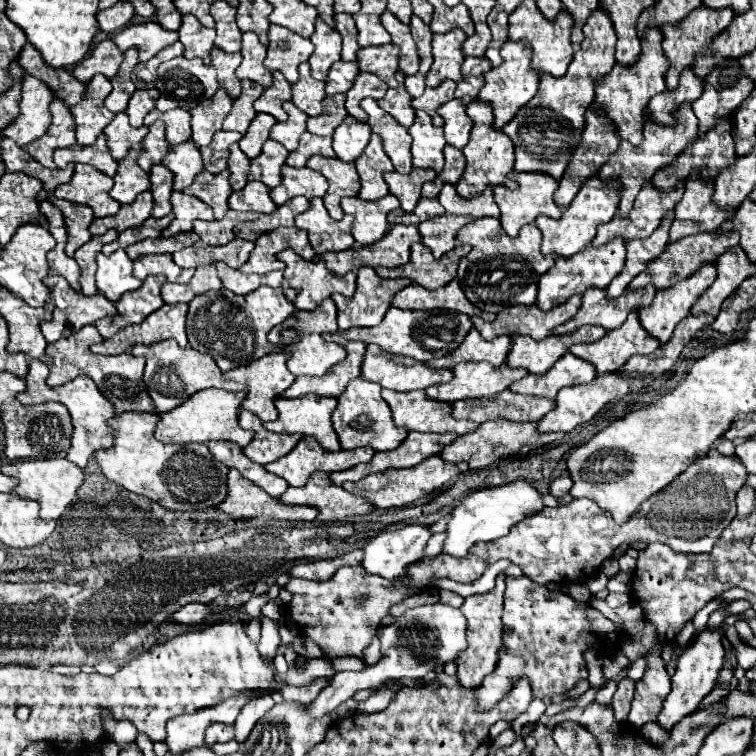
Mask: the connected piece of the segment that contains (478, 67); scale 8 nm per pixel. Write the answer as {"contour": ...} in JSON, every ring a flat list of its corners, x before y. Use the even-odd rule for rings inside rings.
{"contour":[[466,57,464,59,464,65,462,65,462,75,464,75,464,81,458,83,458,89,456,89,456,97,462,97,462,95,470,95,476,99,478,91,482,89,484,85,484,73,490,69,490,61,486,57]]}

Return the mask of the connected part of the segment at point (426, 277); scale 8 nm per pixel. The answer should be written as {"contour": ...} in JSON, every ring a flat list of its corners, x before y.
{"contour":[[424,243,412,245,412,255,408,265,402,267,378,267,376,273,384,279,396,279,396,277,408,277,410,281,426,287,426,289,436,289,444,287,456,277,458,261,450,259,434,259,432,251]]}

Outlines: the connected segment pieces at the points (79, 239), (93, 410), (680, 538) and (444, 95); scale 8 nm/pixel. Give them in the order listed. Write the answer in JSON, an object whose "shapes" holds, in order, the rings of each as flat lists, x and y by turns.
{"shapes":[[[48,193,46,201,50,201,56,209,62,211,64,215,64,223,66,223,66,231,68,231,68,243,66,243,66,255,74,257,76,249,80,249,84,243,90,241,90,223,92,223,92,211,86,205,78,205,72,201,64,201,64,199,56,199,52,193]],[[32,359,28,373,24,377,26,381,26,393,30,395,32,403,46,403,46,401,58,401,62,405,66,405,68,413,72,415,72,425,74,425,74,433,72,433,72,447,68,451,68,459,72,463,76,463,78,467,86,467,88,459,98,451,98,449,108,449,112,445,112,427,108,425,108,419,112,419,114,415,114,407,112,403,98,393,96,383,86,377,86,375,78,375,74,381,68,381,60,387,48,387,46,385,46,377,48,377,48,367,46,363]],[[714,449,706,457,696,459,684,473,680,473,670,485,646,499,638,511,622,525,612,521,610,513,604,513,592,499,574,499,562,507,544,507,540,513,518,521,508,535,492,543,472,545,472,553,464,559,438,555,436,559,412,565,410,581,414,589,424,589,434,583,436,577,450,577,460,583,472,583,486,571,488,563,508,559,540,583,562,583,590,579,606,559,622,543,664,543,678,553,708,553,724,527,736,517,736,493,744,487,748,471,738,455,722,455]],[[450,79,448,81,442,81,438,87,426,87,426,91,424,91,422,97,412,99,412,107,426,111,432,117,432,123,436,127,442,127,444,121,440,121,440,115,436,113,436,109,440,105,444,105,446,101,454,99,454,89,456,89,456,83,450,81]]]}

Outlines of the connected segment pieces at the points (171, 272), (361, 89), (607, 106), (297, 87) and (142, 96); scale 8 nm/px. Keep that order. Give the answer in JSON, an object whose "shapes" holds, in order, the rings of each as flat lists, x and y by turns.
{"shapes":[[[144,255,134,261,134,271,138,279,146,279,148,275,166,275,168,281,176,281,182,269,174,265,172,255]],[[358,73,358,77,354,79,352,89,346,93,346,111,348,111,348,115,352,115,354,119,364,123,366,121,366,113,360,109,358,103,364,97,380,99,380,97,384,97,386,89,388,87,384,85,384,81,380,81,376,75,372,75,372,73]],[[658,27,646,29,646,33,640,39,642,53,634,65,620,65,616,63,610,73,606,73,602,79,596,81,596,105,606,111,608,117,616,123,616,131,622,139,628,139,632,145,638,145,642,141,642,119,644,109,652,95,660,93,660,89,666,89,664,73,668,69,668,59,662,51,662,31]],[[302,63,298,71,300,71,300,79,298,83,292,85,292,103,298,109,302,109,306,115,316,117,322,113,322,99,326,97,324,81,318,81,310,75,308,63]],[[146,89,146,91,134,91,130,103,128,103,128,117,130,117,130,125,132,127,142,127,144,117,154,109,154,99,160,93,156,93,156,89]]]}

